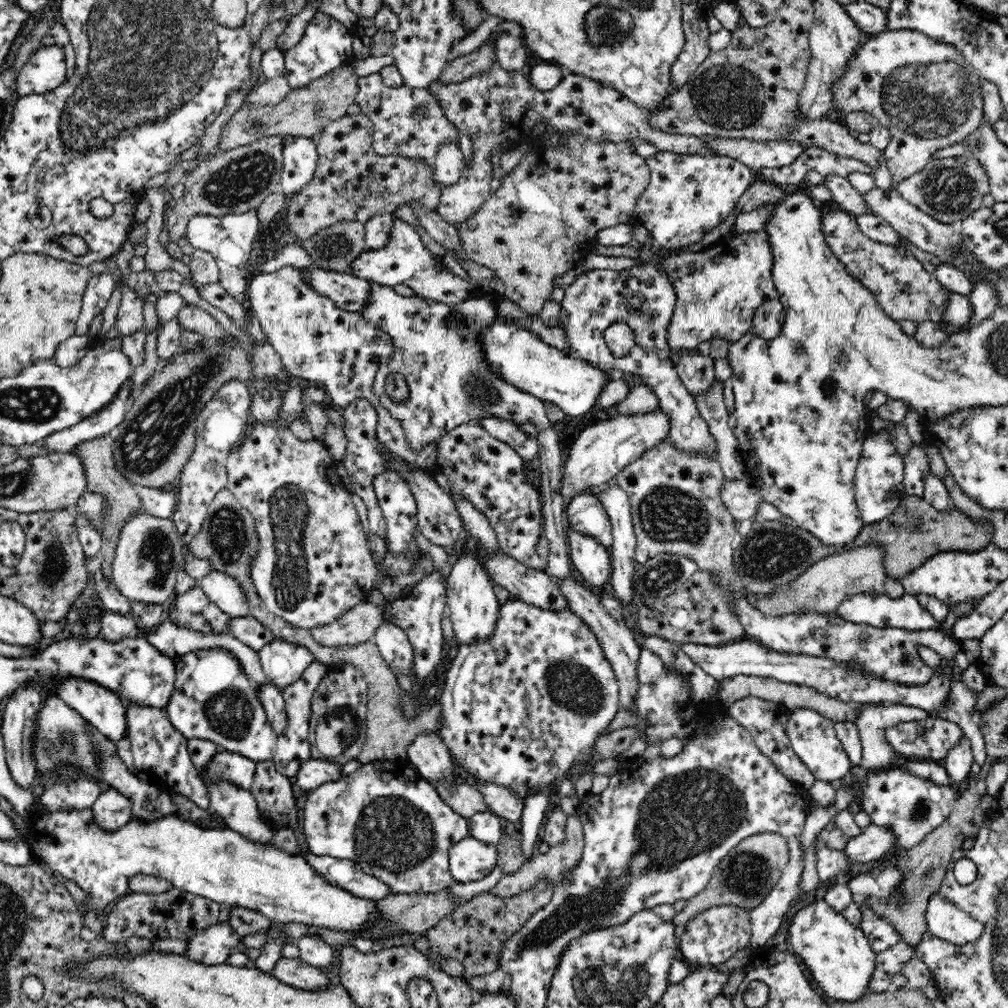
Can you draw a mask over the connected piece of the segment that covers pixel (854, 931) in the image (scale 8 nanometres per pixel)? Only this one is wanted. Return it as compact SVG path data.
M816 900L798 910L788 928L788 940L798 960L808 968L825 996L837 1001L854 1002L868 993L868 985L876 970L876 953L861 928L850 924L843 914L827 902Z

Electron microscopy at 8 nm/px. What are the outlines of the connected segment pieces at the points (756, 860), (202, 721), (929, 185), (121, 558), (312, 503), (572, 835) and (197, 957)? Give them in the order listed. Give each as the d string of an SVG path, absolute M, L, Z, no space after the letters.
M775 832L748 836L723 857L714 868L712 878L706 884L706 888L686 901L686 907L682 908L682 912L676 914L671 922L674 926L685 925L705 909L722 905L738 906L753 913L768 896L772 887L776 886L789 860L790 849L788 849L788 841L784 836Z
M214 647L187 652L176 660L174 690L164 711L174 728L188 740L210 740L221 749L247 756L257 763L270 760L276 748L278 735L268 722L266 711L256 693L256 684L248 678L236 656L228 649Z
M970 154L931 159L924 168L901 180L897 191L921 212L932 216L940 223L964 221L972 212L983 206L982 198L990 194L990 183L984 167Z
M148 511L136 513L124 523L116 543L116 554L111 564L113 583L130 600L165 606L175 593L178 571L183 571L185 546L171 518L156 518Z
M263 423L251 425L247 432L244 442L240 444L237 450L234 450L227 459L227 488L236 496L238 503L251 512L254 517L255 531L258 535L258 556L256 562L252 562L252 572L250 578L258 591L258 596L263 600L267 609L276 617L280 617L288 622L289 627L302 628L311 630L318 626L326 626L332 620L340 618L344 612L348 612L350 608L354 608L356 604L367 600L369 593L380 584L384 575L380 577L376 564L372 560L371 552L369 552L366 535L362 531L362 524L358 512L352 503L351 494L344 488L343 482L335 473L336 462L325 448L324 443L320 443L316 438L302 440L296 438L294 434L284 426L276 424Z
M576 815L567 816L566 828L564 828L564 840L556 846L552 846L545 854L536 854L528 859L517 871L507 875L503 875L498 884L488 890L487 892L492 893L492 895L500 898L516 897L520 892L524 890L530 890L538 880L542 878L549 878L549 882L553 882L558 885L566 878L566 874L578 866L580 858L582 858L582 852L585 845L583 839L583 824L582 821Z
M218 922L188 941L184 955L199 964L216 966L226 963L228 956L237 952L239 941L242 939L236 930L230 927L230 924Z

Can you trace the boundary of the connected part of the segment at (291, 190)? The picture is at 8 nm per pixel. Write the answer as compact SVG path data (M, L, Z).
M282 137L281 181L286 198L300 194L314 176L318 164L318 149L312 139L306 137Z

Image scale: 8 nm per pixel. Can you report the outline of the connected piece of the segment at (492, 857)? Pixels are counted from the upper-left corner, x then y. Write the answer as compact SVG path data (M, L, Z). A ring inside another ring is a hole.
M468 837L451 846L449 869L454 882L484 878L497 864L497 847Z

